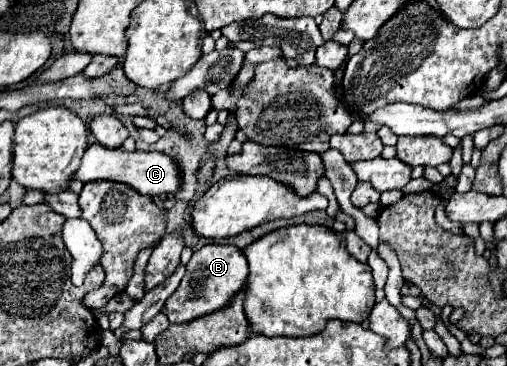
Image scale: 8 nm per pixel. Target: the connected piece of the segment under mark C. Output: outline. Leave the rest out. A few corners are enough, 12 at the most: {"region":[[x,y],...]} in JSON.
{"region":[[90,145],[76,171],[88,183],[108,179],[142,195],[182,185],[172,155]]}

